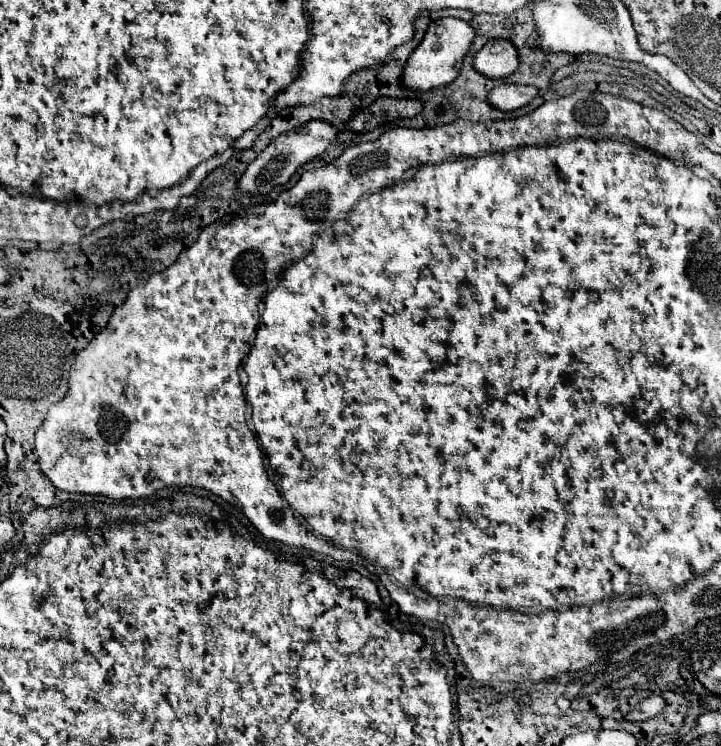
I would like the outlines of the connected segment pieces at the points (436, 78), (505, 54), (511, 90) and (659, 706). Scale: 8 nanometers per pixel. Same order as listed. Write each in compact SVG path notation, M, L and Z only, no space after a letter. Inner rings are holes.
M446 17L430 23L424 41L408 57L408 63L404 67L404 85L414 91L430 91L454 81L456 75L460 73L462 59L470 49L472 39L474 39L474 31L466 21Z
M490 39L474 57L474 69L490 79L502 79L518 69L518 53L510 41Z
M502 83L502 85L498 85L498 89L494 87L488 93L488 103L500 111L516 111L516 109L528 105L536 95L538 95L536 87ZM500 87L508 87L508 89L500 89Z
M652 695L652 697L640 701L624 719L626 721L646 721L646 719L652 719L658 713L662 713L662 709L664 709L664 699L660 695Z

